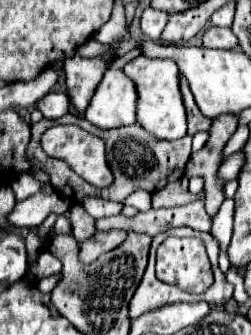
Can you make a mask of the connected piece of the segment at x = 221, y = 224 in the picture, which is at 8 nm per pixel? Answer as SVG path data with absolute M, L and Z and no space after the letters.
M227 198L221 204L217 216L213 216L213 226L211 226L211 236L219 242L219 268L223 272L227 272L229 266L231 266L229 264L229 256L227 256L227 248L229 248L229 240L233 236L233 222L231 222L233 204L235 204L235 200Z

